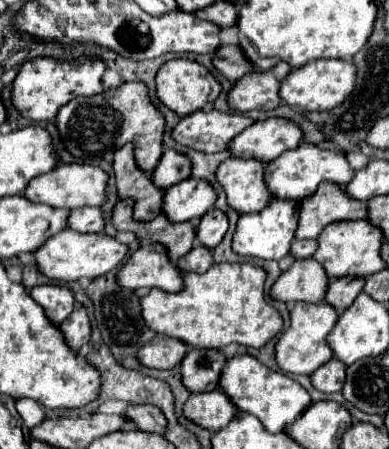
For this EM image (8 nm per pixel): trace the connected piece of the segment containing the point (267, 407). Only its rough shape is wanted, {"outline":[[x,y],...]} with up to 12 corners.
{"outline":[[251,355],[231,357],[219,387],[269,433],[311,405],[297,381]]}

